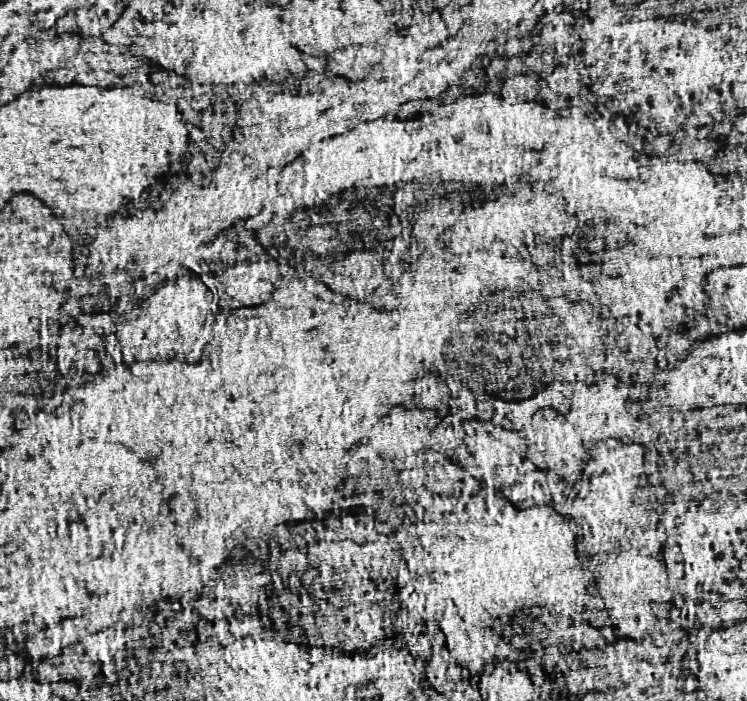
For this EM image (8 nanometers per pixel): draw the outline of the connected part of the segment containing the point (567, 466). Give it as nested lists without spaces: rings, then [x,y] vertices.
[[[550,410],[536,412],[532,416],[530,428],[524,434],[524,444],[526,444],[526,458],[532,460],[532,464],[536,464],[536,468],[540,468],[540,472],[544,472],[546,476],[552,476],[554,480],[562,480],[566,484],[576,484],[584,474],[586,450],[574,426],[566,418]]]

